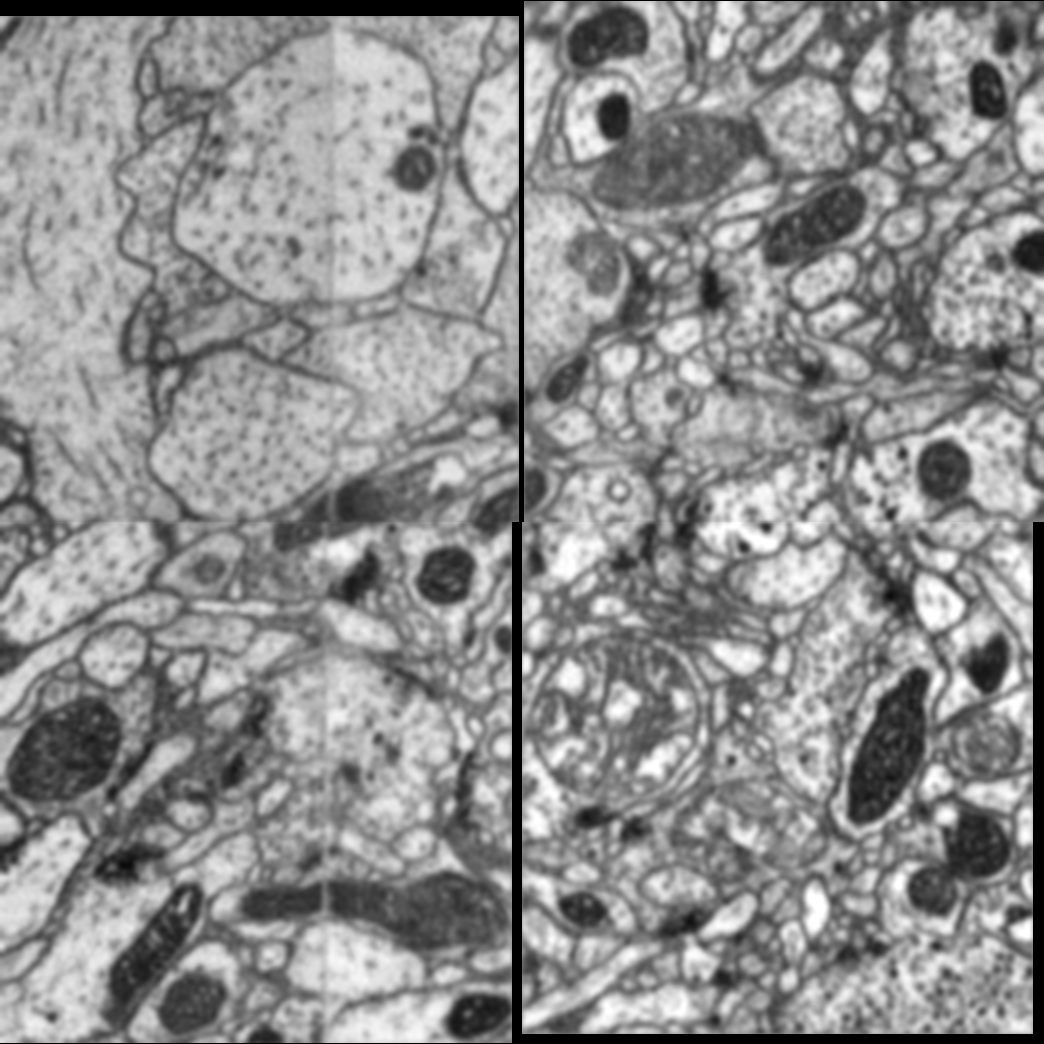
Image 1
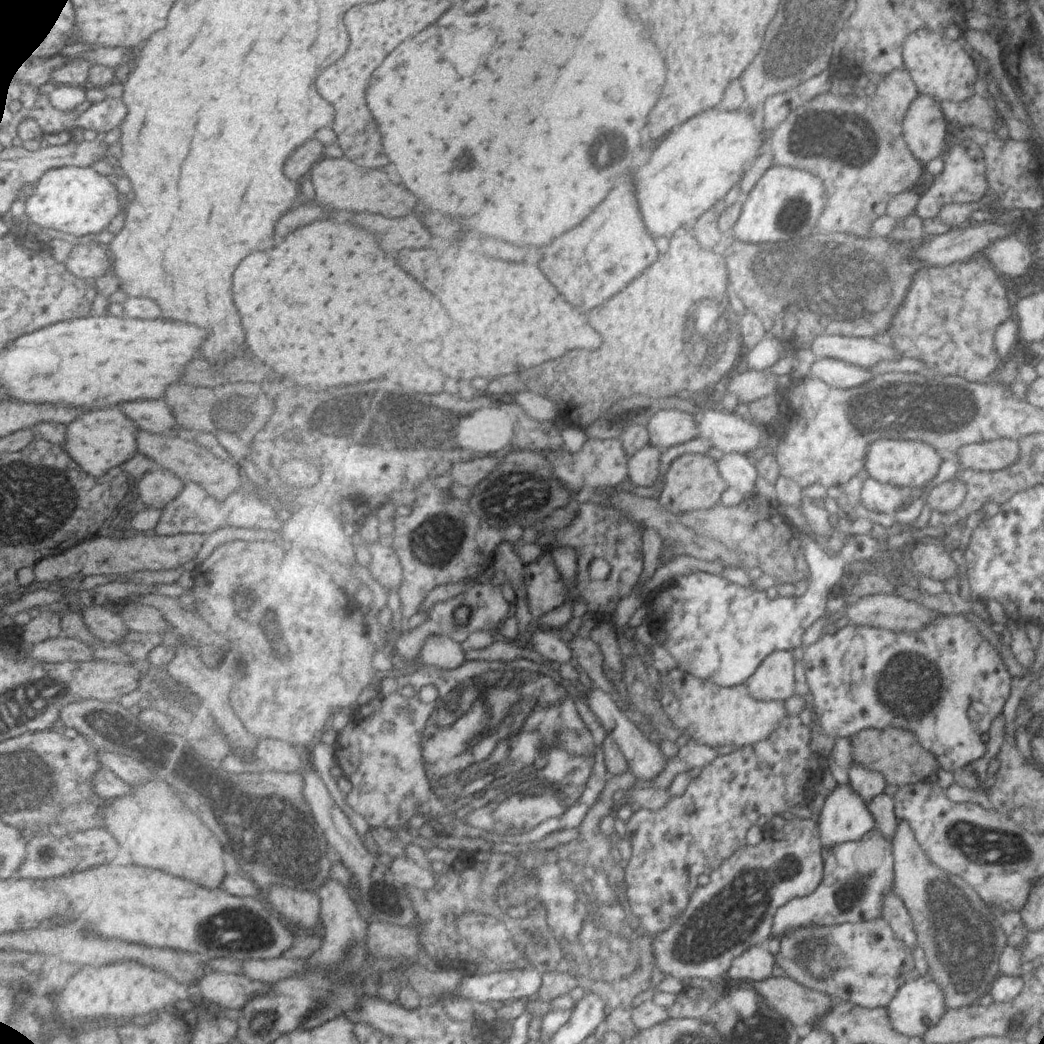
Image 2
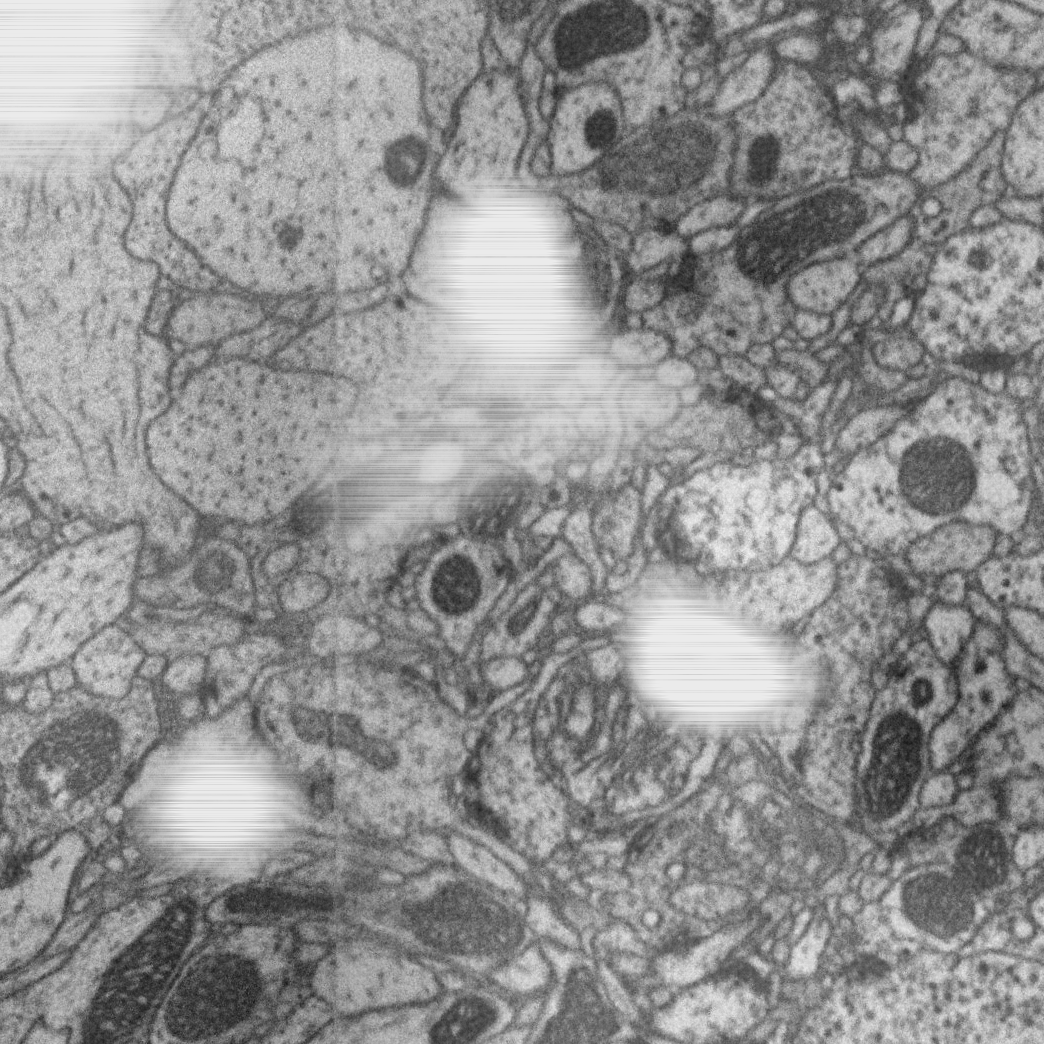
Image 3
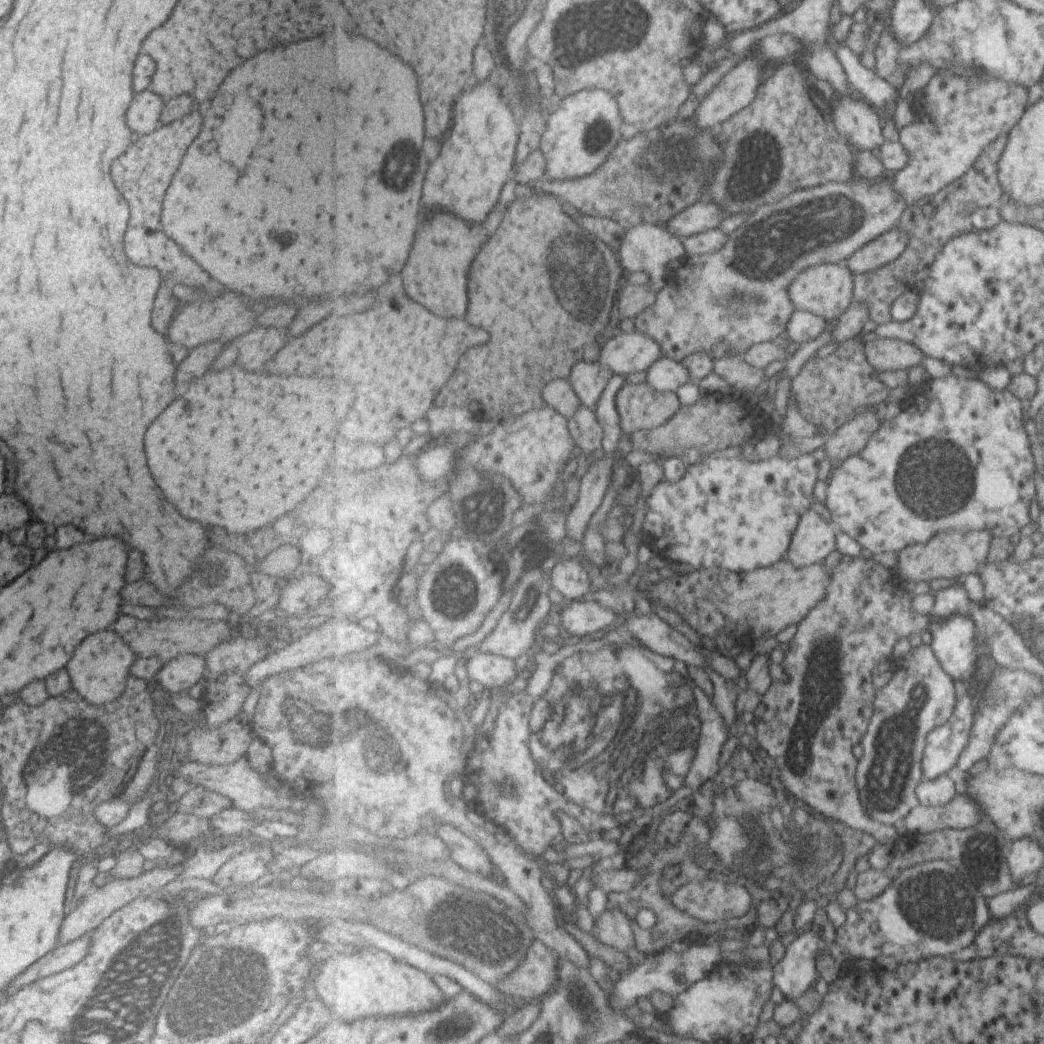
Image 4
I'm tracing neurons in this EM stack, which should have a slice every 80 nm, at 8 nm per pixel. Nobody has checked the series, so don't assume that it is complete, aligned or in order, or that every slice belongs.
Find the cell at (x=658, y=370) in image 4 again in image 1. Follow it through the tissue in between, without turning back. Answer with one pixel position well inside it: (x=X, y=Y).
(x=699, y=376)

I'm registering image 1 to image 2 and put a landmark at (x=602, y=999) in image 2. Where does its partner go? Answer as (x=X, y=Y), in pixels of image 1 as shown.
(x=817, y=887)

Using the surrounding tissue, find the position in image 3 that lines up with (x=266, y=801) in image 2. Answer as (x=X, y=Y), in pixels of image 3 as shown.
(x=437, y=891)

